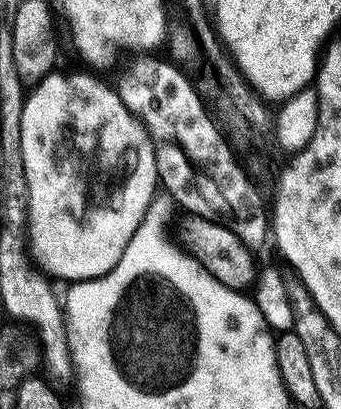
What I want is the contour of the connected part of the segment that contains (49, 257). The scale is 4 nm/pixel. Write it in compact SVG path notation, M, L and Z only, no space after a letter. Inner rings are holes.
M56 69L47 76L45 85L35 85L30 88L24 101L24 111L21 113L21 157L25 161L25 181L27 182L27 246L30 258L35 267L46 273L52 280L82 281L96 279L109 273L121 261L121 253L125 253L125 245L137 233L137 225L145 217L149 205L157 194L159 174L155 164L155 144L150 141L131 143L131 110L124 105L114 86L106 87L99 79L91 75L62 75L62 70Z

